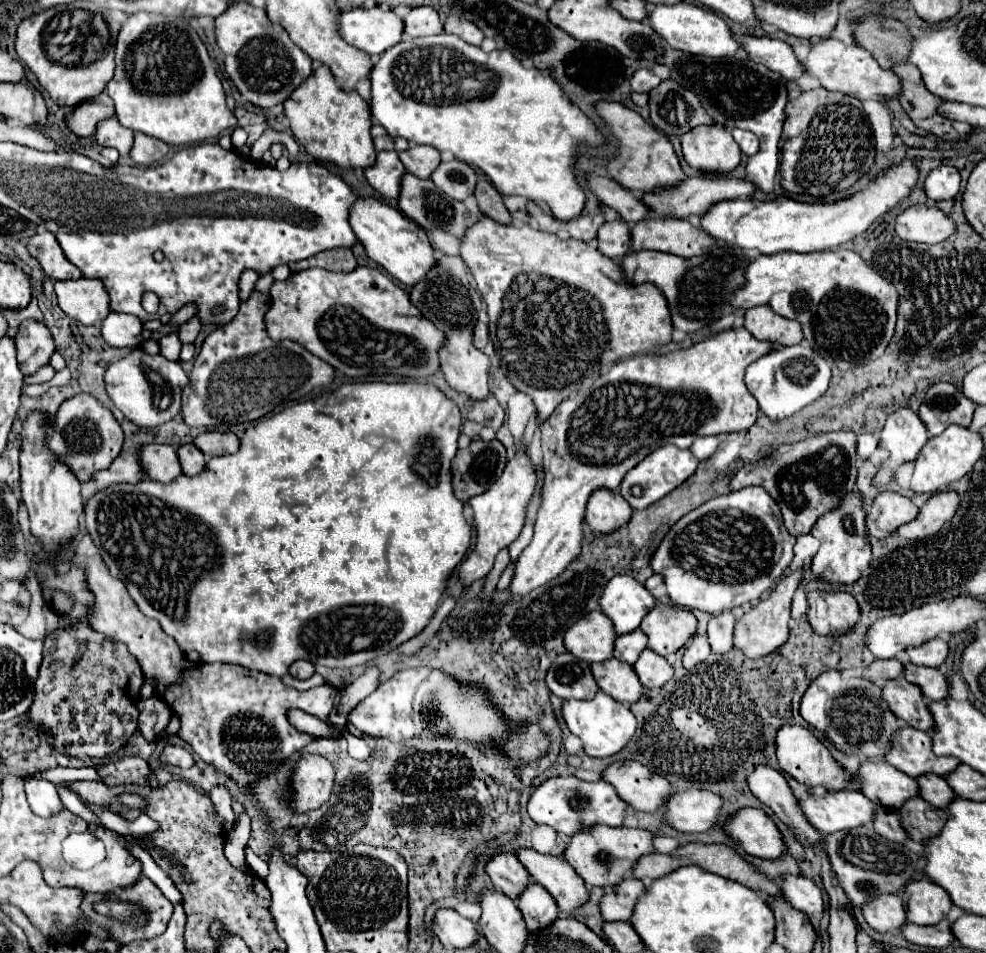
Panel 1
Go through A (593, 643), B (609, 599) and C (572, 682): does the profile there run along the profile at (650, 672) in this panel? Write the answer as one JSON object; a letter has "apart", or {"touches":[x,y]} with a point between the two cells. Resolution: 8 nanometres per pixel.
{"A":"apart","B":"apart","C":"apart"}

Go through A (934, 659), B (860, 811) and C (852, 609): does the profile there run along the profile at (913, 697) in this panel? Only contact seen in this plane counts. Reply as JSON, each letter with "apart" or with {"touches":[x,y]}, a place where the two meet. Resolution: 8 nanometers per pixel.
{"A":"apart","B":"apart","C":"apart"}

